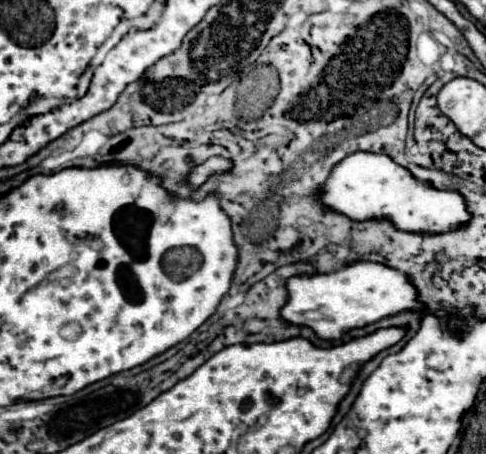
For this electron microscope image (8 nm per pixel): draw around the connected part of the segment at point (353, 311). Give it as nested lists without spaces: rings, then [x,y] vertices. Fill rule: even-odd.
[[[358,261],[330,275],[290,277],[286,287],[290,299],[280,311],[282,319],[294,325],[312,327],[320,339],[338,339],[344,331],[364,327],[386,315],[396,315],[404,309],[422,309],[422,303],[416,299],[416,289],[406,275],[370,261]]]

